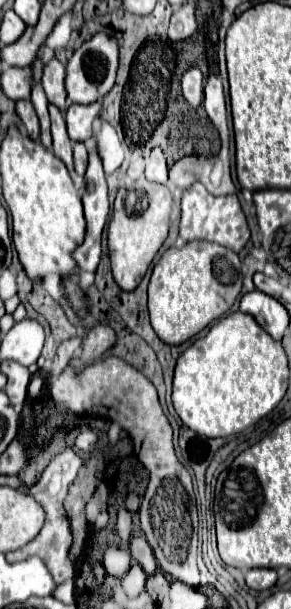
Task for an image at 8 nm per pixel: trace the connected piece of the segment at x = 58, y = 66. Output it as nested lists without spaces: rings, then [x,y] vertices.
[[[53,58],[43,68],[43,90],[49,102],[59,106],[61,110],[65,110],[67,106],[67,94],[65,94],[63,80],[65,80],[65,66],[57,58]]]

